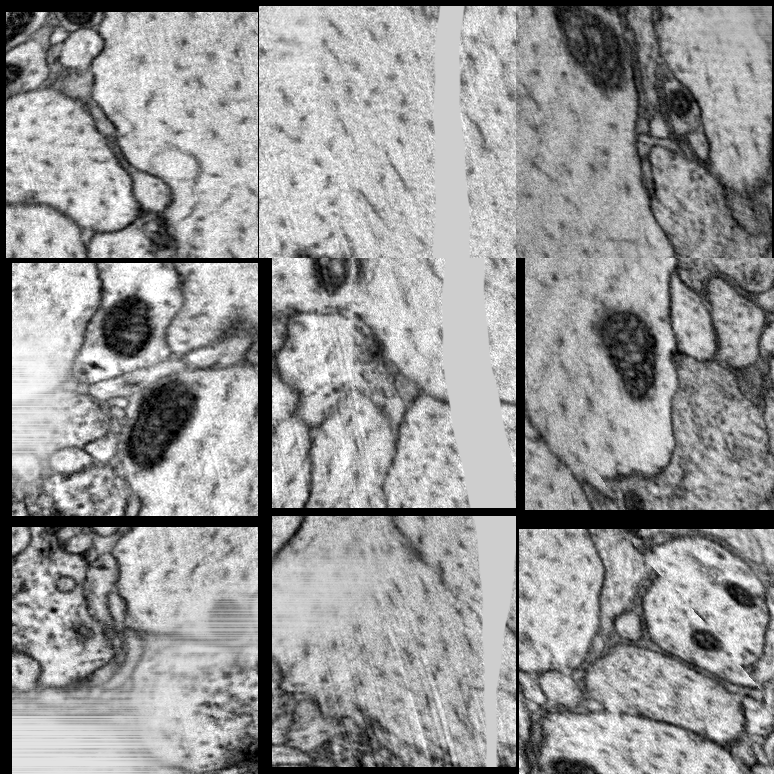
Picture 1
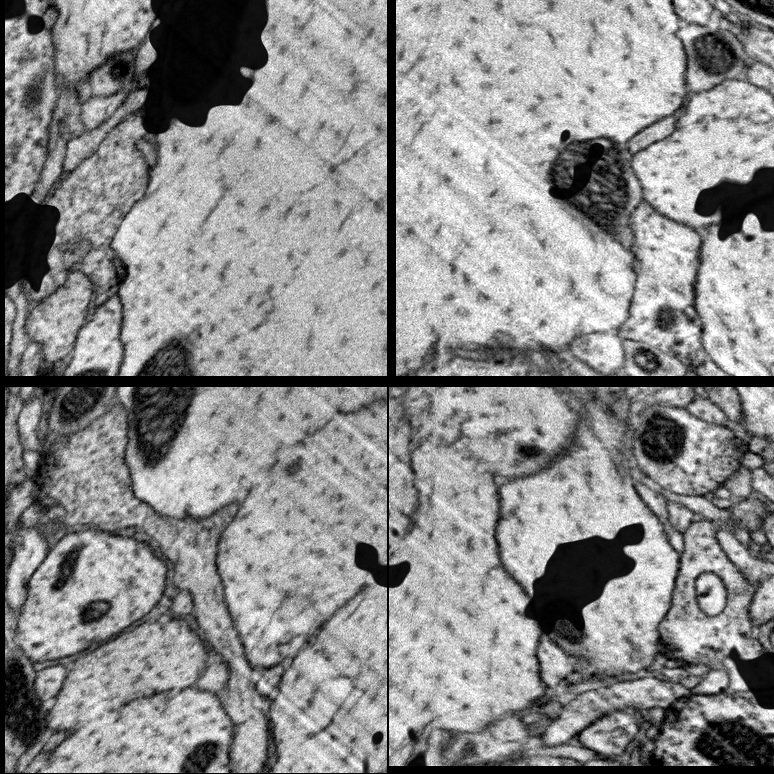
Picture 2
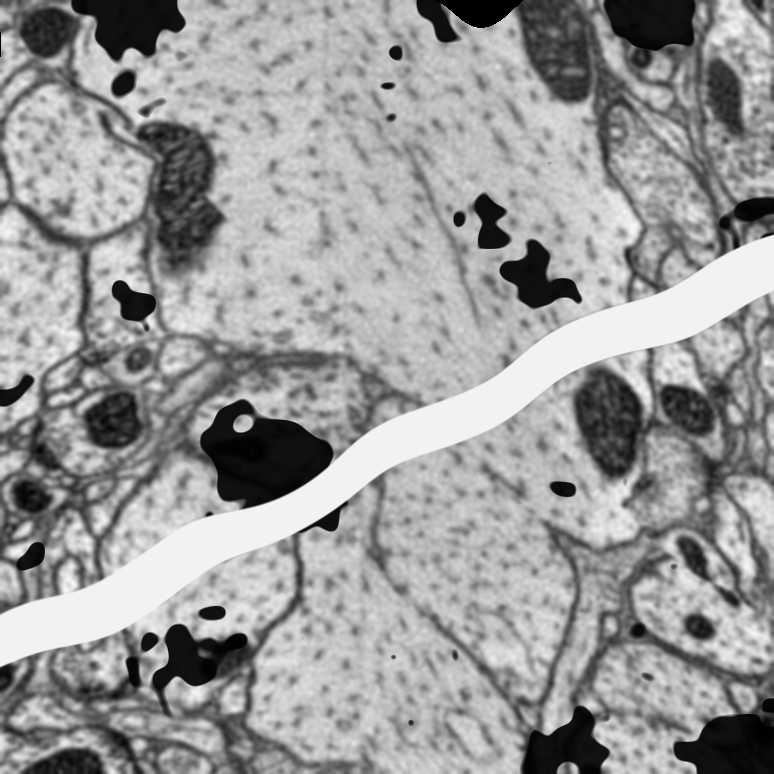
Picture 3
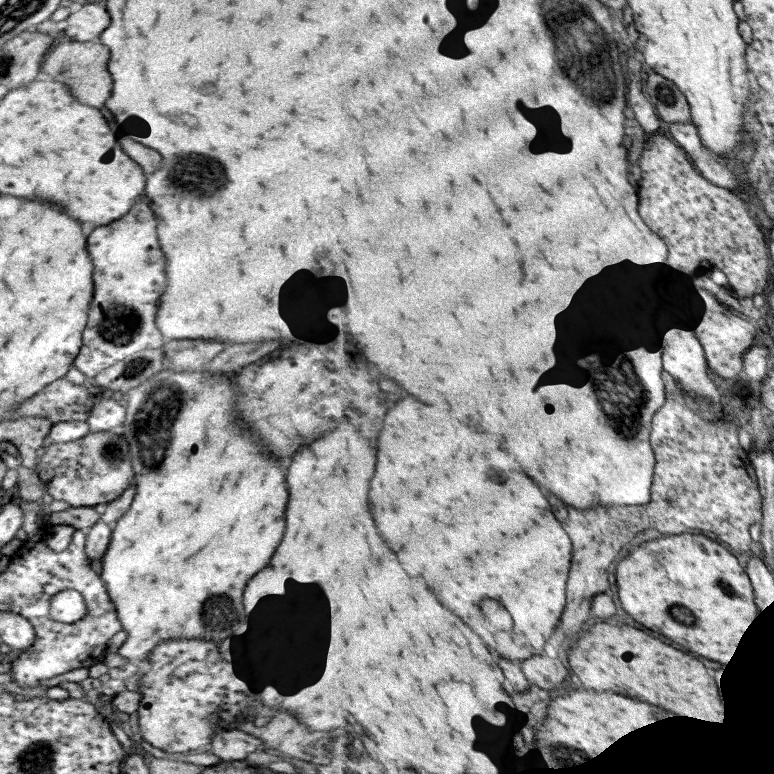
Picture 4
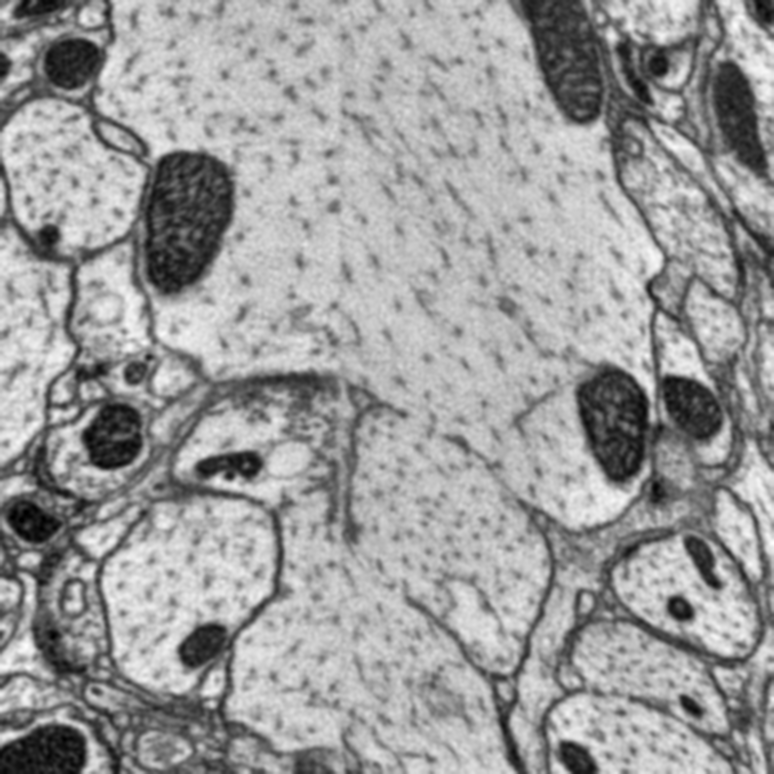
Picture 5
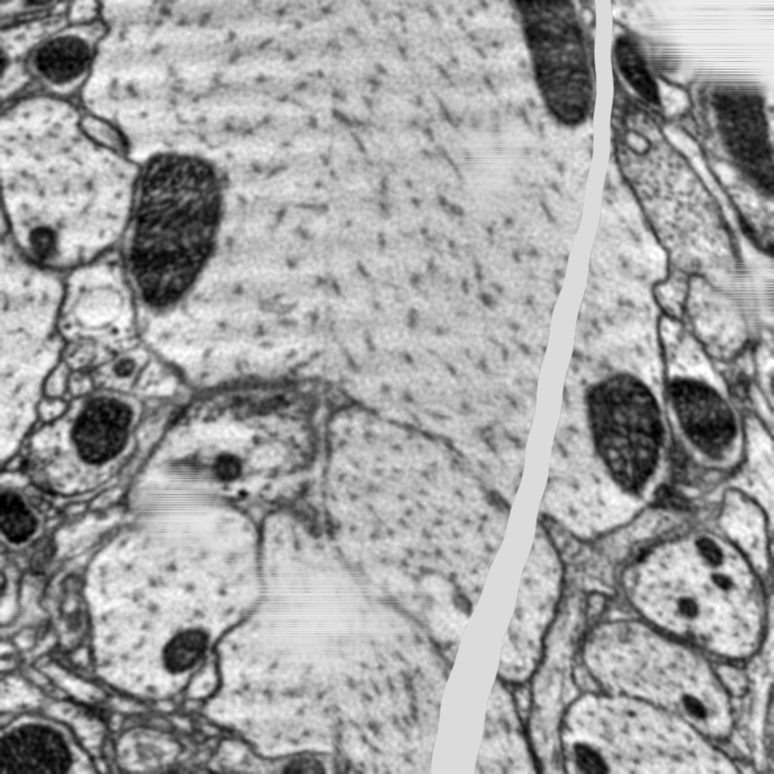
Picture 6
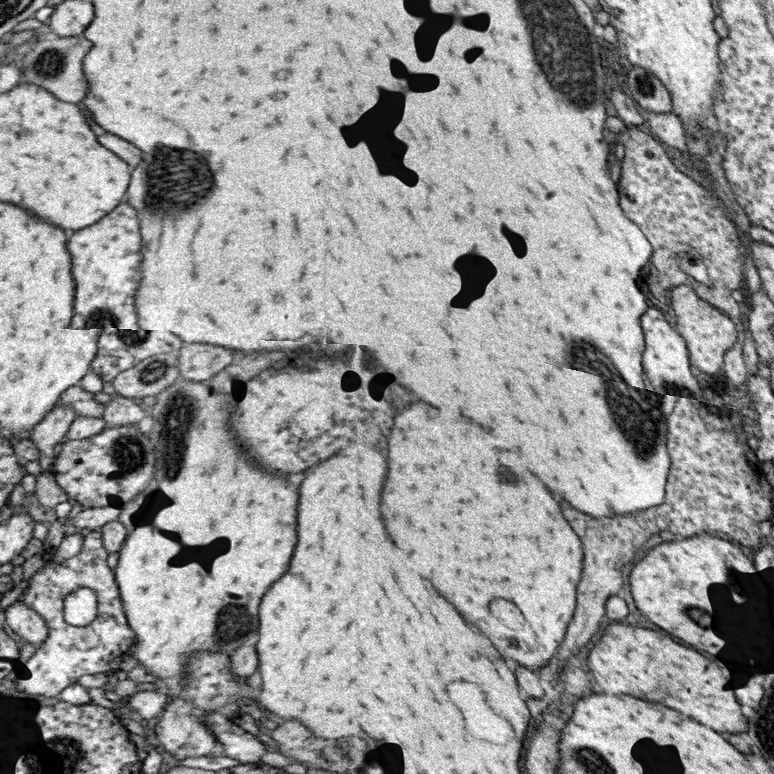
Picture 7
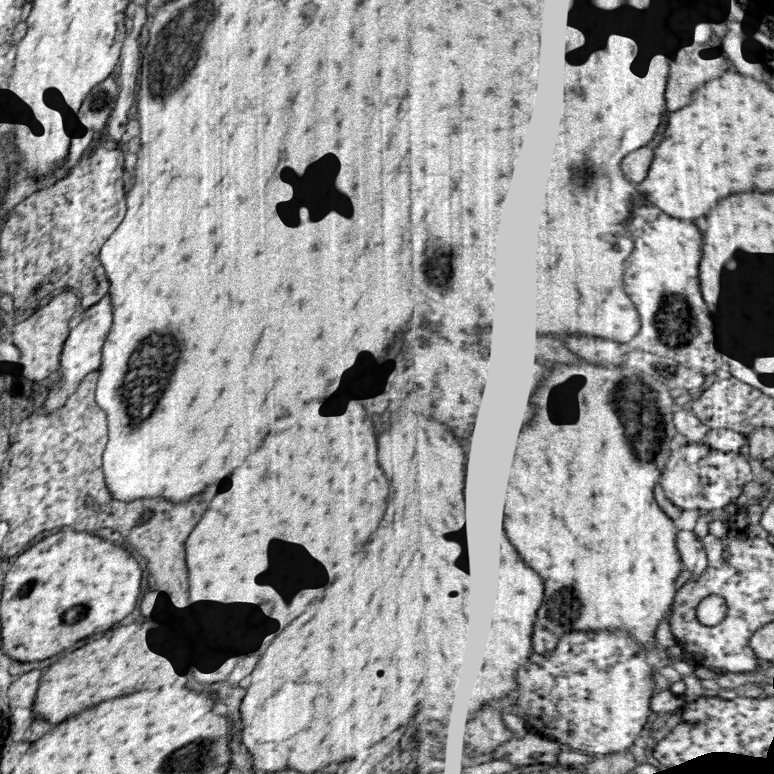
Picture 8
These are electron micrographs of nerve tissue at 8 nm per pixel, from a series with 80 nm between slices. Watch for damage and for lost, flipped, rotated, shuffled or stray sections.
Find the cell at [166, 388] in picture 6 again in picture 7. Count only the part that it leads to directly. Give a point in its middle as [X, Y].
[195, 362]

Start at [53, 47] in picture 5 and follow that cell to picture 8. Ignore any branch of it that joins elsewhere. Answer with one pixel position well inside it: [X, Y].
[688, 69]

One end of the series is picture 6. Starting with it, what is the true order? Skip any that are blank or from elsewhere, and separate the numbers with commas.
6, 5, 3, 2, 7, 4, 8, 1

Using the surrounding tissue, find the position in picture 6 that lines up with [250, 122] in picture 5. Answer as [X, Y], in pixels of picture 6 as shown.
[238, 120]

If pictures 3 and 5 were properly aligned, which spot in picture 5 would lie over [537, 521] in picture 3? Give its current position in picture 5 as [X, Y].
[516, 494]

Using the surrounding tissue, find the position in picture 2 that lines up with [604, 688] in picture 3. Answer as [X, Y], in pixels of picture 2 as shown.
[193, 663]

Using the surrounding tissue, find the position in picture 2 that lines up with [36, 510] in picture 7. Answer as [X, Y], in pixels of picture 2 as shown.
[755, 500]

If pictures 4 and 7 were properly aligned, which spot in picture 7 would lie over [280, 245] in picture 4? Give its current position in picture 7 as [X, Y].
[264, 243]

